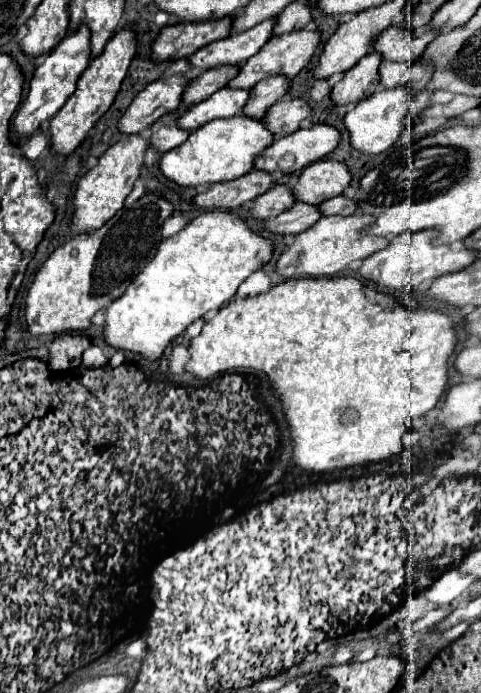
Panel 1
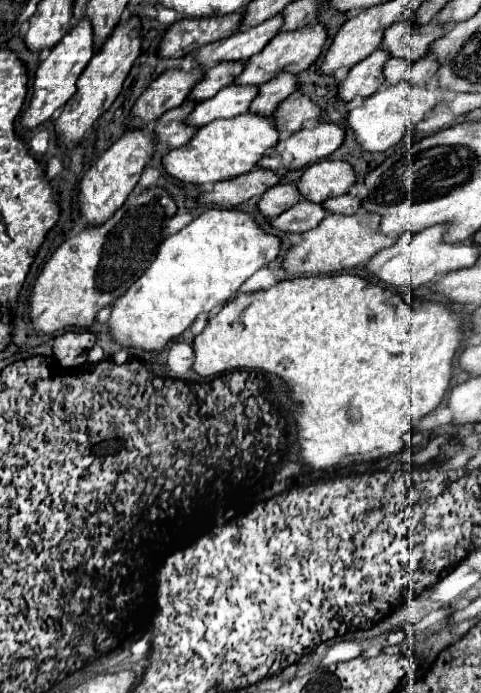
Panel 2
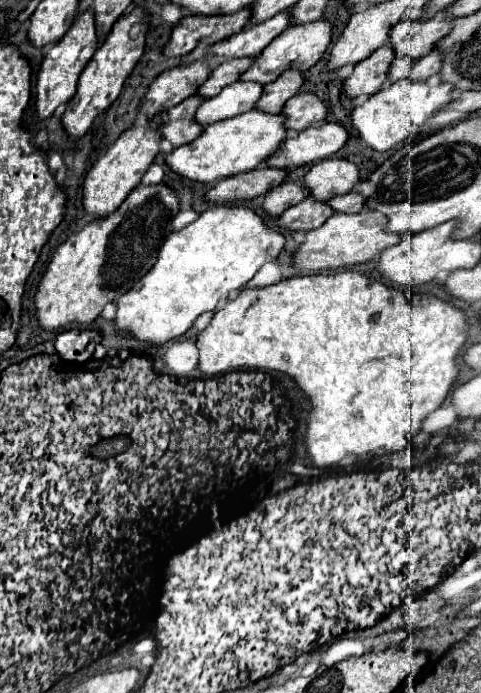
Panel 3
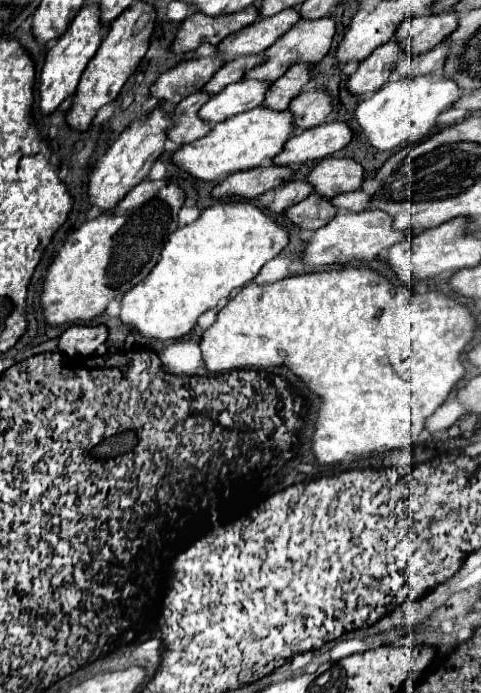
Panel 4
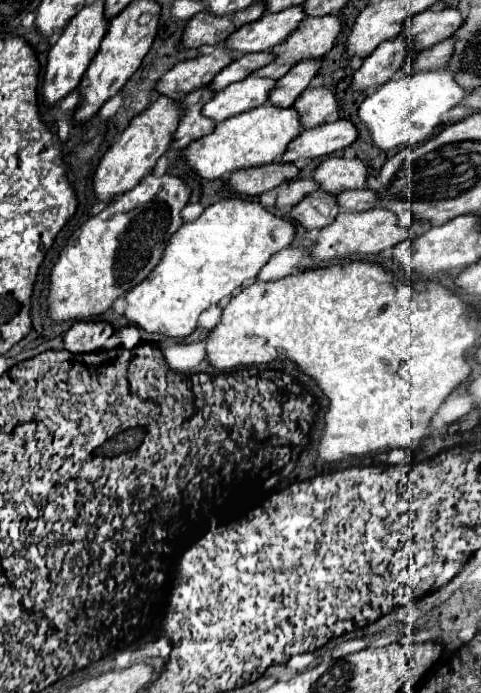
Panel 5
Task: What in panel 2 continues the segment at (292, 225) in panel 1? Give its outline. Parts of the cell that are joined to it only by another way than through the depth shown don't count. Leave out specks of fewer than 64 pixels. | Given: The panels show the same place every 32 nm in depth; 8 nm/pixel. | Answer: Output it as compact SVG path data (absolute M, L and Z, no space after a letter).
M300 200L290 210L282 212L278 218L270 220L270 226L280 230L280 232L288 232L288 234L298 232L298 234L302 234L308 228L316 228L324 216L328 216L328 212L320 204Z

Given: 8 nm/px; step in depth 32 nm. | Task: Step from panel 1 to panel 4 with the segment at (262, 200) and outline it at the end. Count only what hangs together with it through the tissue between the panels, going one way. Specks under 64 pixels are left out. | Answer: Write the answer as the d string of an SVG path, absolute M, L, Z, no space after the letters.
M294 180L294 182L286 182L284 186L276 188L274 200L268 204L268 210L282 214L286 208L302 202L306 196L312 194L312 186L304 180Z

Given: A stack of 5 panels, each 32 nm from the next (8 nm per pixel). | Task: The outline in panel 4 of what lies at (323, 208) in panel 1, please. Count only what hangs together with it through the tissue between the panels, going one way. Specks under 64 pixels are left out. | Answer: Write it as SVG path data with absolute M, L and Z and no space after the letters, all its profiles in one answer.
M354 190L354 192L346 192L346 194L340 194L340 196L332 198L332 204L334 204L338 210L362 212L364 208L370 206L370 196L364 194L362 190Z

